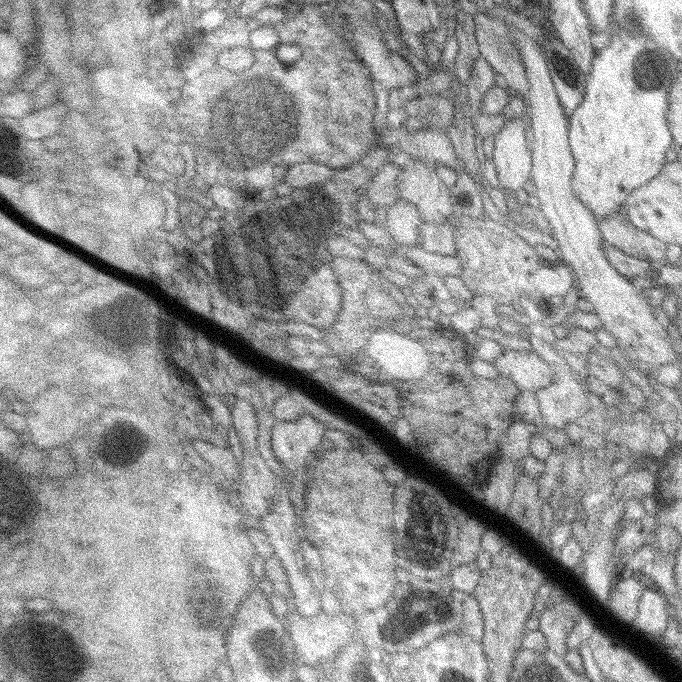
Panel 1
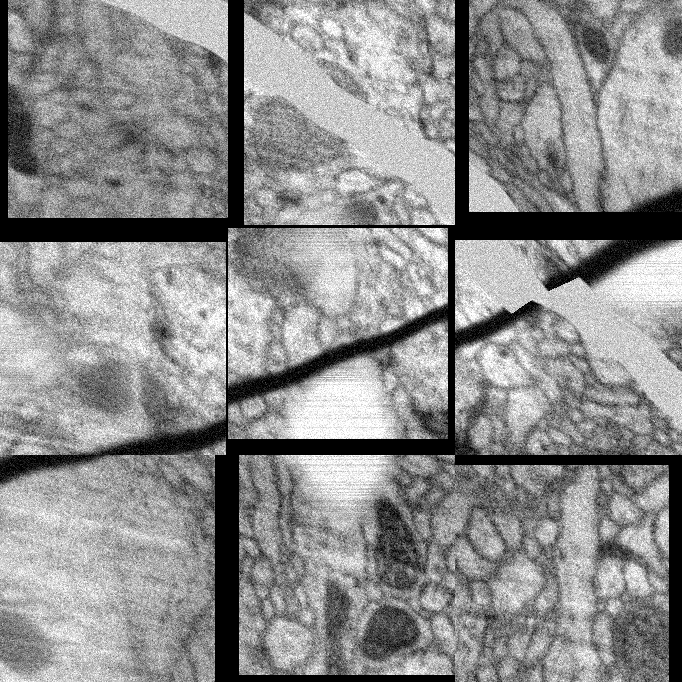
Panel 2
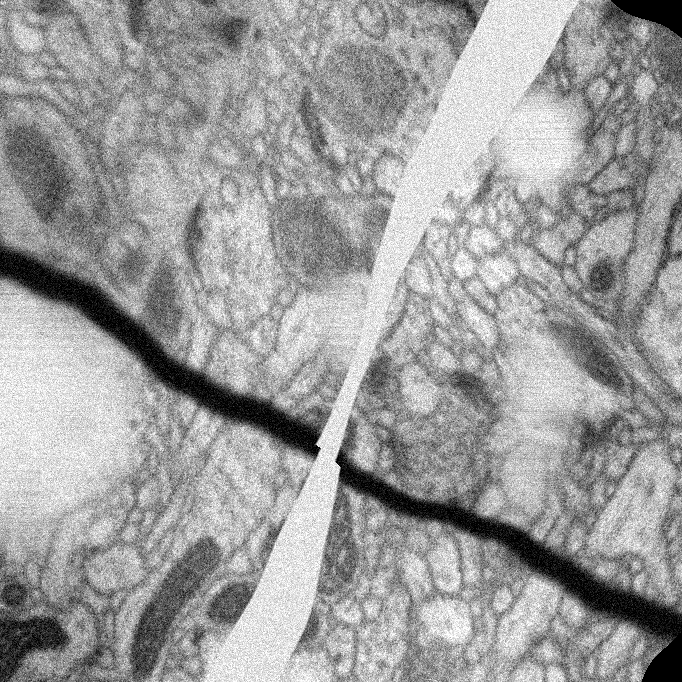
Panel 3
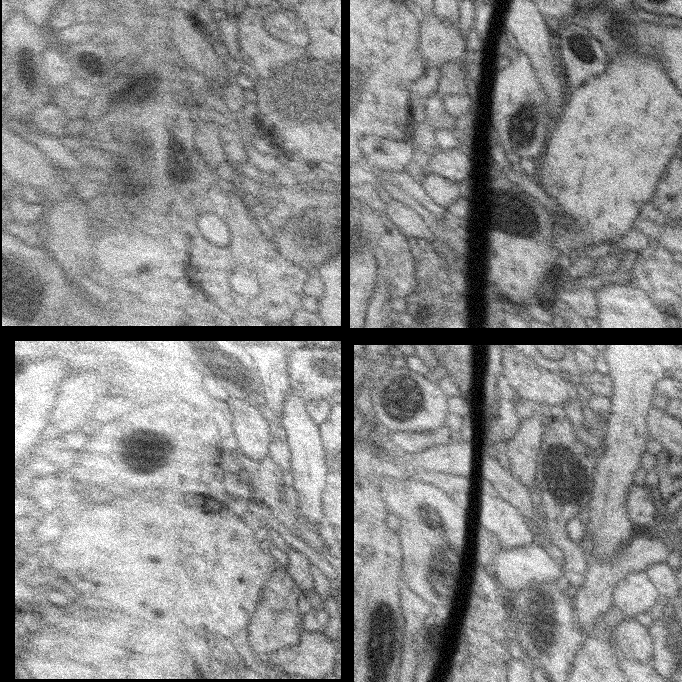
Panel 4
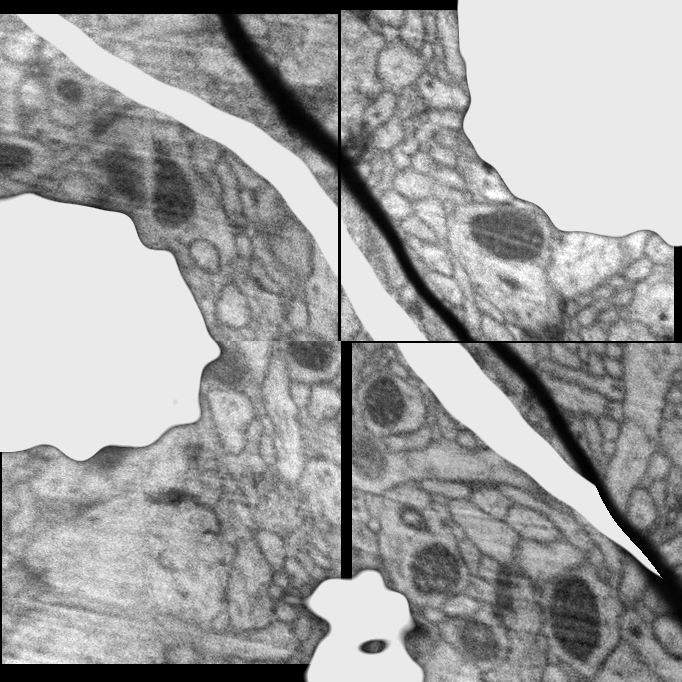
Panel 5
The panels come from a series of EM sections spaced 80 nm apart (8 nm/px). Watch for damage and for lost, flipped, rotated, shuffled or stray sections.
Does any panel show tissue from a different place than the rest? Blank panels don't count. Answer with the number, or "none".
none

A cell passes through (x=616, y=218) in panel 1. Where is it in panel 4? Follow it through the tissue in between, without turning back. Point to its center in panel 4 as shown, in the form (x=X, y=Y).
(x=678, y=240)

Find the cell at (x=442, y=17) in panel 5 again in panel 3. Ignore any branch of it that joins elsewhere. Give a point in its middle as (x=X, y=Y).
(x=586, y=169)

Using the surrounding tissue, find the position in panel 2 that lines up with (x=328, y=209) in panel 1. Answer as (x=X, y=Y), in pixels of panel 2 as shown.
(x=366, y=210)

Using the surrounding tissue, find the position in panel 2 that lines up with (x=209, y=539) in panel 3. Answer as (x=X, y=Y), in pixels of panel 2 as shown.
(x=338, y=582)

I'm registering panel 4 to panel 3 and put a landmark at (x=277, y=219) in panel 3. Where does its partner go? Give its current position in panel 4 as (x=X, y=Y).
(x=272, y=232)

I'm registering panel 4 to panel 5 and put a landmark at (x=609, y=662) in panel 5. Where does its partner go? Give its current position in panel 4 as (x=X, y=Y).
(x=578, y=665)

